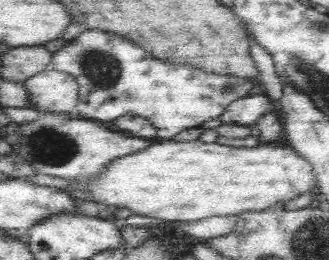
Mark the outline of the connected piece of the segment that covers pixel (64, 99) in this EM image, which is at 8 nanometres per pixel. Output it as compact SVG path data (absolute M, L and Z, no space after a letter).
M48 67L37 75L23 81L28 93L29 108L39 113L49 112L74 114L78 95L75 78L67 72Z

